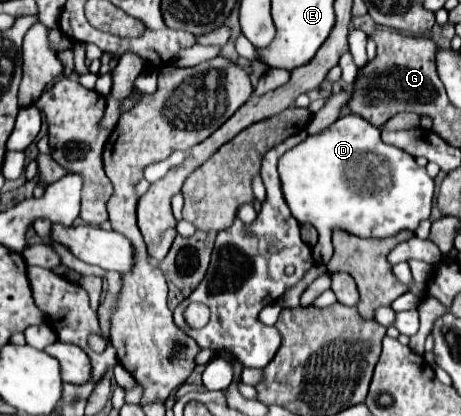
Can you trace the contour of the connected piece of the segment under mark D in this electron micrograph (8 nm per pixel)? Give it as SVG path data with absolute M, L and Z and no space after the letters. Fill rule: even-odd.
M347 113L339 117L323 133L309 135L305 141L289 149L279 159L279 177L281 177L285 201L293 217L299 223L311 223L317 229L318 241L312 247L312 252L319 263L328 263L333 255L333 229L343 229L357 237L389 237L401 229L415 231L419 221L429 217L433 195L435 195L435 183L427 175L425 167L419 167L409 153L393 145L385 145L381 141L381 131L357 113ZM385 171L389 171L389 183L381 179L383 177L381 173Z

